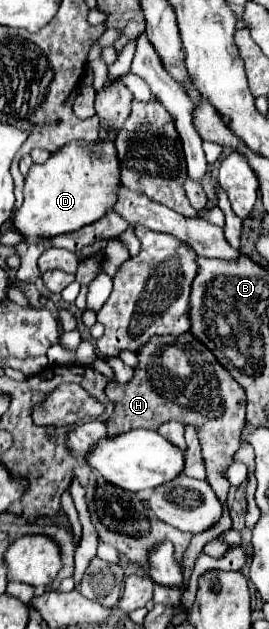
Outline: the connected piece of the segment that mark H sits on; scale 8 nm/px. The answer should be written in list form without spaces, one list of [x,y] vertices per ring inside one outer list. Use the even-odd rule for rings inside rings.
[[[189,332],[181,338],[155,338],[145,346],[145,350],[137,352],[139,368],[135,368],[135,376],[129,384],[107,384],[105,396],[113,402],[115,410],[107,420],[107,434],[115,436],[135,428],[157,430],[167,420],[177,420],[183,426],[195,426],[201,442],[201,454],[207,470],[207,482],[223,504],[221,518],[205,532],[191,538],[183,560],[183,592],[189,586],[189,578],[193,572],[193,564],[197,556],[203,552],[203,546],[219,536],[221,532],[231,528],[229,508],[227,508],[227,492],[229,482],[223,472],[233,464],[233,456],[241,446],[241,426],[245,424],[245,392],[231,378],[231,374],[219,366],[213,354],[201,346]]]

